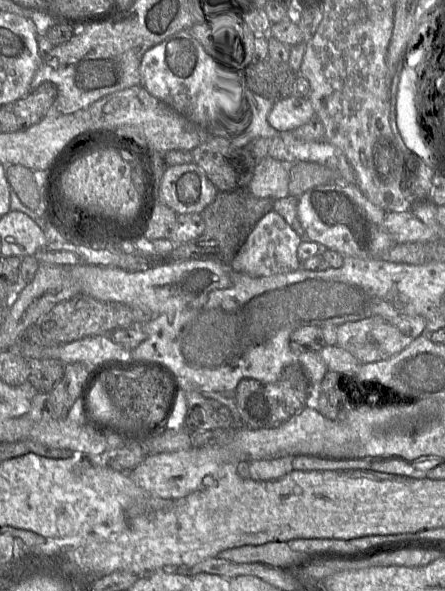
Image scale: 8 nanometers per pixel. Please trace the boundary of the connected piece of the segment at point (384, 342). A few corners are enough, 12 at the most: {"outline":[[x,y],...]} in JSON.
{"outline":[[380,316],[343,323],[335,345],[362,364],[385,360],[425,334],[422,316],[411,335]]}

